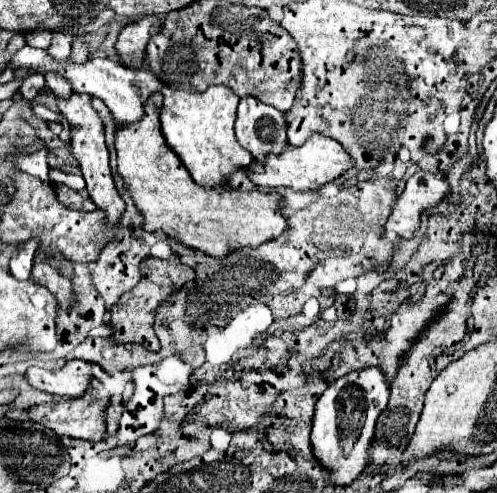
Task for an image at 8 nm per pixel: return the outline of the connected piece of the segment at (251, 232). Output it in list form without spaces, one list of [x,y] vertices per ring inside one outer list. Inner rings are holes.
[[[159,94],[149,96],[145,102],[145,116],[137,124],[117,128],[117,162],[119,174],[127,190],[131,192],[137,208],[145,216],[143,228],[147,232],[163,232],[177,240],[185,248],[201,250],[213,258],[225,258],[241,248],[257,248],[263,242],[279,238],[287,230],[287,220],[281,214],[283,196],[263,190],[205,190],[195,184],[189,172],[183,168],[175,152],[165,144],[161,136],[159,110],[163,98]]]

